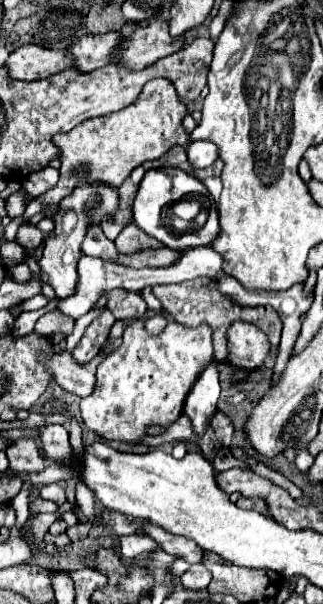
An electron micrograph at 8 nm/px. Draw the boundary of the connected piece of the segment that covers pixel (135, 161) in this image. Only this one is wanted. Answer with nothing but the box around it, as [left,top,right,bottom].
[24,79,190,219]

